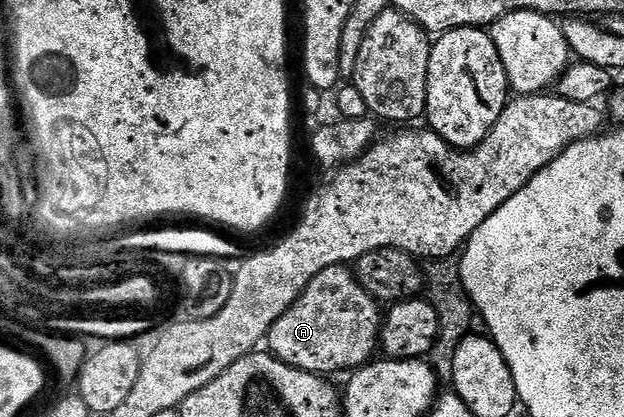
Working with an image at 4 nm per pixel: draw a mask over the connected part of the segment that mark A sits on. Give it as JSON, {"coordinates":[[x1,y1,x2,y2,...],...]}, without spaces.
{"coordinates":[[336,264,315,277,300,298,273,323,267,337,268,351,304,372,356,370,370,363,378,351,383,312,377,308,378,301,358,282,356,271]]}

